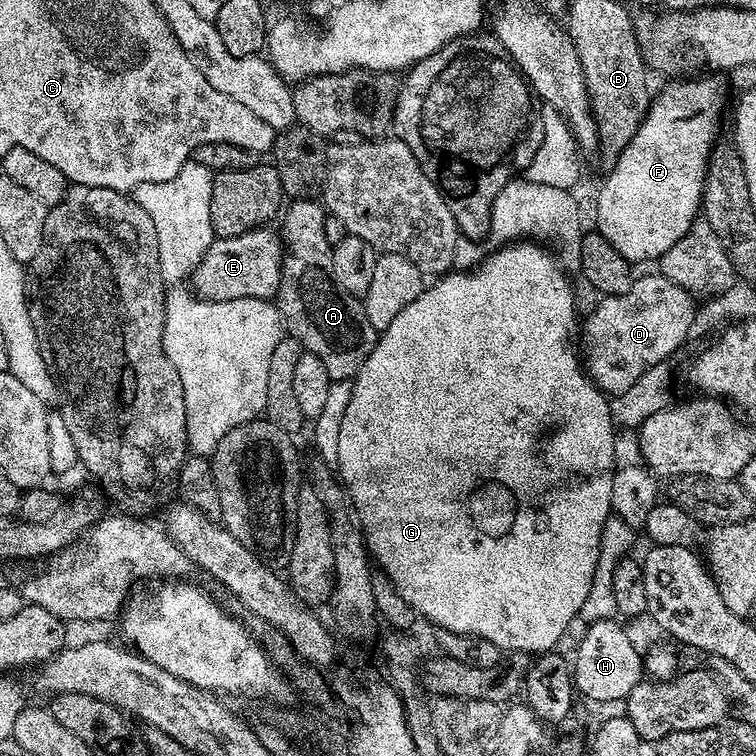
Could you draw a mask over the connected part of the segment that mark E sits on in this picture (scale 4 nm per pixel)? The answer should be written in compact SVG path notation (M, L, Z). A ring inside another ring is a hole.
M265 226L250 230L241 236L213 239L190 277L195 295L201 300L217 302L272 300L280 285L284 249L279 235L270 229L271 227Z

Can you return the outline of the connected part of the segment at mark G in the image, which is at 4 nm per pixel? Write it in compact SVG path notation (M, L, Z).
M512 242L507 246L497 247L491 254L471 270L452 270L443 278L429 283L406 310L402 310L386 326L386 330L376 338L374 350L366 358L366 362L352 380L352 397L350 406L346 406L346 415L342 417L342 427L338 433L338 469L339 479L342 481L349 501L358 517L358 523L364 534L364 542L373 561L378 563L379 571L384 572L392 580L396 592L412 607L417 617L429 620L429 625L454 630L458 634L474 634L478 638L486 638L500 648L501 653L527 652L529 654L543 654L553 651L556 643L564 636L564 631L572 624L572 619L583 613L586 594L590 594L590 586L594 582L594 570L598 566L598 550L602 542L602 526L606 526L606 518L613 515L612 495L614 494L614 442L618 435L618 428L612 423L609 397L594 383L582 363L581 353L572 343L578 340L578 320L576 324L576 296L572 293L572 284L564 277L565 269L555 255L552 256L543 248L540 242Z

